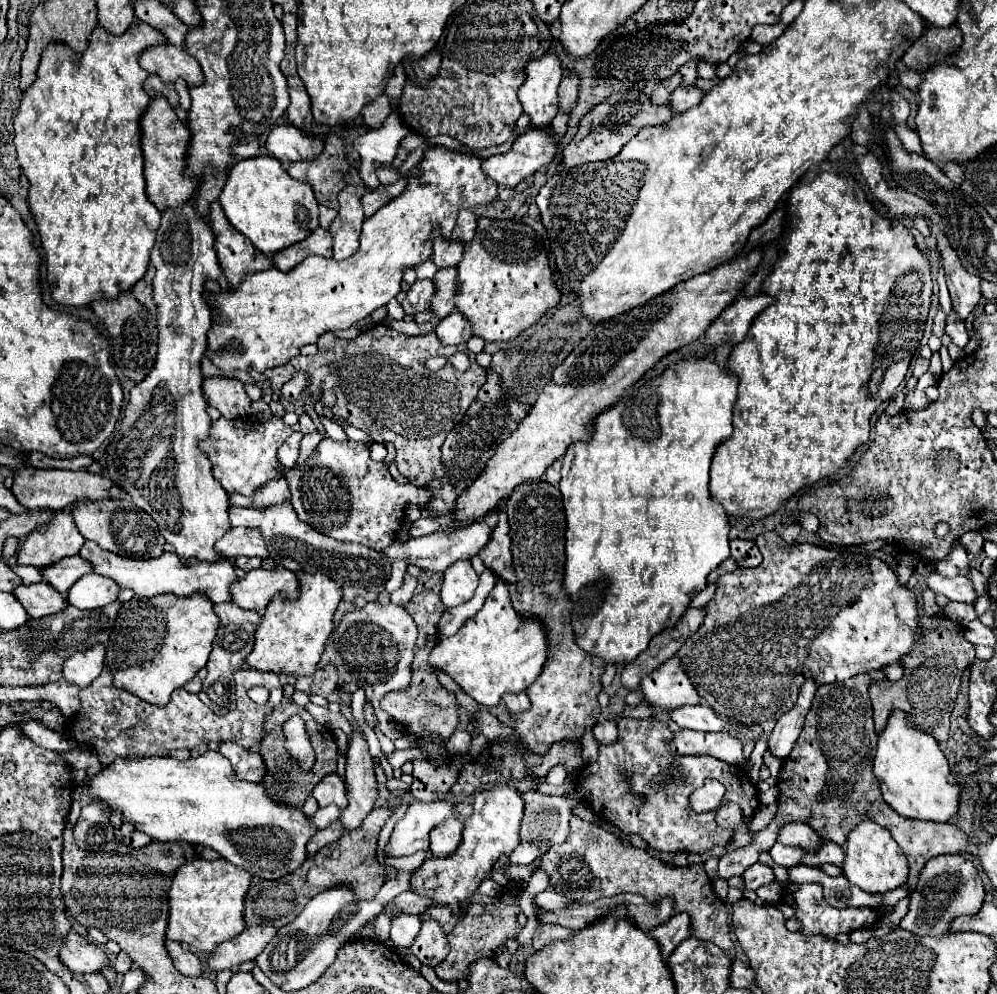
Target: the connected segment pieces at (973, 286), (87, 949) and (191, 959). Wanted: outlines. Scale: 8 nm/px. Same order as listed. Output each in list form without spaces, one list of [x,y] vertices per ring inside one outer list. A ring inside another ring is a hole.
[[[945,236],[937,238],[937,248],[941,252],[943,258],[943,270],[945,270],[945,280],[947,280],[947,288],[953,300],[953,310],[957,314],[959,320],[967,320],[967,316],[973,312],[973,308],[979,304],[981,300],[981,290],[979,290],[979,278],[969,274],[957,254],[951,250],[949,240]]]
[[[73,928],[67,932],[67,938],[63,940],[63,946],[59,948],[59,958],[73,974],[101,972],[101,968],[109,964],[103,948],[99,950],[97,944],[85,940]]]
[[[165,940],[165,948],[167,948],[167,952],[169,952],[171,960],[173,960],[173,966],[175,966],[181,974],[185,974],[185,976],[189,976],[189,978],[193,978],[193,976],[203,976],[205,966],[203,966],[203,962],[197,958],[197,954],[185,952],[185,950],[181,948],[181,944],[179,944],[179,942],[173,942],[173,940]]]

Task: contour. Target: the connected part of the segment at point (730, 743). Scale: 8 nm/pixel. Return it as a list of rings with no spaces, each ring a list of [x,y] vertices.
[[[681,730],[671,742],[671,752],[685,754],[707,754],[729,764],[745,764],[743,742],[731,732],[695,732]]]

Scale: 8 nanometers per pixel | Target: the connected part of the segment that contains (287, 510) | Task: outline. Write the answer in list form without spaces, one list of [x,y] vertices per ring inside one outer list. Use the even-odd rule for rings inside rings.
[[[283,502],[269,508],[231,508],[229,510],[231,524],[243,528],[261,528],[261,534],[269,546],[271,558],[291,570],[291,572],[323,572],[333,578],[339,586],[361,586],[371,592],[383,592],[383,584],[391,578],[391,560],[383,552],[361,544],[337,542],[325,534],[319,534],[309,524],[301,522],[291,506],[291,502]]]

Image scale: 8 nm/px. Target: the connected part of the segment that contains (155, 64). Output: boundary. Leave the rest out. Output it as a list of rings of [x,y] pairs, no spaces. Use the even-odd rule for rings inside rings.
[[[159,44],[145,50],[139,56],[139,64],[149,74],[159,76],[165,84],[175,84],[177,78],[183,78],[189,88],[195,88],[203,82],[203,70],[199,62],[183,48],[173,44]]]

